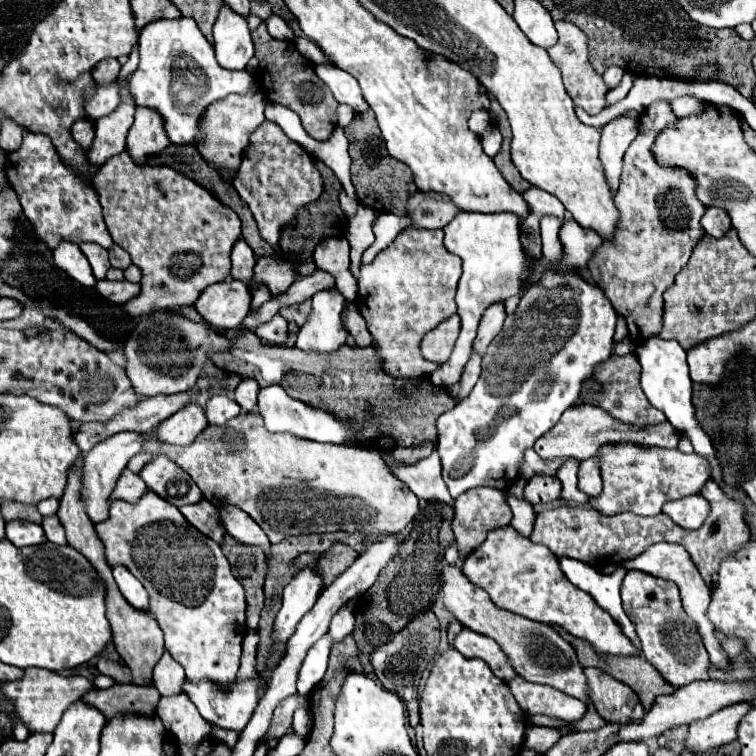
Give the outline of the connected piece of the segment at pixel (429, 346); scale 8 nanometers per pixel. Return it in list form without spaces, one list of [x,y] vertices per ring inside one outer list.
[[[451,315],[443,323],[439,323],[433,331],[429,331],[421,341],[421,355],[435,363],[445,363],[455,347],[459,337],[459,317]]]

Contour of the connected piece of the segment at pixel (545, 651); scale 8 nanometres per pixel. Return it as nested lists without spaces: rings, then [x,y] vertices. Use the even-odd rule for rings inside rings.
[[[443,563],[443,571],[441,571],[441,585],[443,585],[443,603],[445,609],[467,629],[475,631],[475,633],[483,633],[487,637],[493,637],[499,647],[503,649],[503,653],[507,655],[511,667],[527,681],[531,683],[543,683],[543,685],[551,685],[563,693],[569,693],[577,699],[585,699],[587,705],[591,705],[591,701],[587,699],[587,681],[583,675],[583,669],[577,661],[577,655],[573,651],[573,647],[549,625],[531,621],[527,617],[515,615],[511,611],[499,609],[491,603],[489,595],[475,587],[457,565],[449,565]]]

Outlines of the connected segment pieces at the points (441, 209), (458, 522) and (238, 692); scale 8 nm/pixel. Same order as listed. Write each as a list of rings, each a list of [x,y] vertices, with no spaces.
[[[415,191],[407,199],[407,217],[411,219],[411,229],[439,229],[445,227],[455,213],[461,213],[447,195]]]
[[[477,487],[475,491],[467,491],[467,495],[459,495],[455,499],[455,519],[451,523],[451,529],[455,533],[455,543],[459,547],[459,561],[461,567],[463,561],[485,541],[487,533],[505,527],[511,523],[511,509],[507,503],[507,493],[493,489],[493,487]]]
[[[257,681],[233,683],[229,693],[223,693],[213,683],[189,683],[183,685],[189,699],[195,703],[203,719],[215,723],[223,729],[231,729],[241,733],[249,723],[255,707],[257,707]]]

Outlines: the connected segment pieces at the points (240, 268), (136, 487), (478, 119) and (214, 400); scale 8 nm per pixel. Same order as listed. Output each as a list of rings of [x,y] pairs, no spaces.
[[[243,239],[239,243],[235,243],[233,253],[231,253],[231,261],[233,261],[233,279],[249,283],[257,259],[255,259],[253,249]]]
[[[129,469],[123,471],[123,475],[119,477],[119,483],[111,495],[111,499],[123,499],[123,501],[129,501],[133,503],[135,499],[139,499],[143,493],[145,493],[147,485],[143,483],[143,479],[135,473],[131,473]]]
[[[478,110],[472,113],[468,121],[468,126],[471,131],[477,133],[477,135],[481,135],[490,123],[491,119],[489,112]]]
[[[219,393],[207,401],[205,411],[207,411],[207,421],[211,425],[225,425],[229,419],[233,419],[241,413],[241,407],[235,399],[227,397],[225,393]]]

